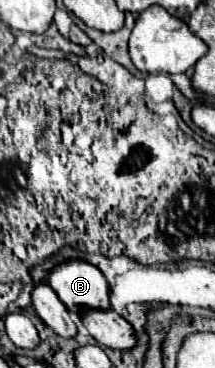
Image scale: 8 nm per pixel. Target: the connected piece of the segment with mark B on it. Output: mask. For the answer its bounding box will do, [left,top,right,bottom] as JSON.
[47,260,109,310]

